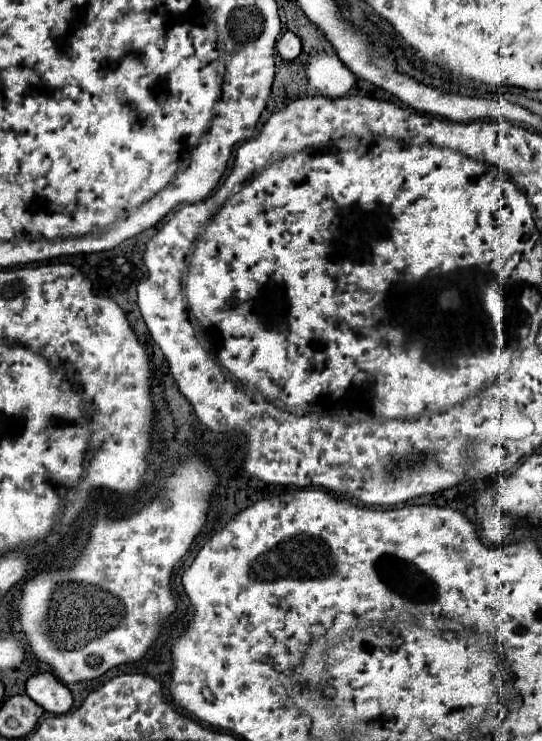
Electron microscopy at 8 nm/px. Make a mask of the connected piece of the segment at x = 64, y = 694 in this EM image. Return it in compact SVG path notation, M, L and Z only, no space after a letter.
M36 672L30 676L26 682L26 694L52 714L66 714L74 702L72 692L52 672Z

